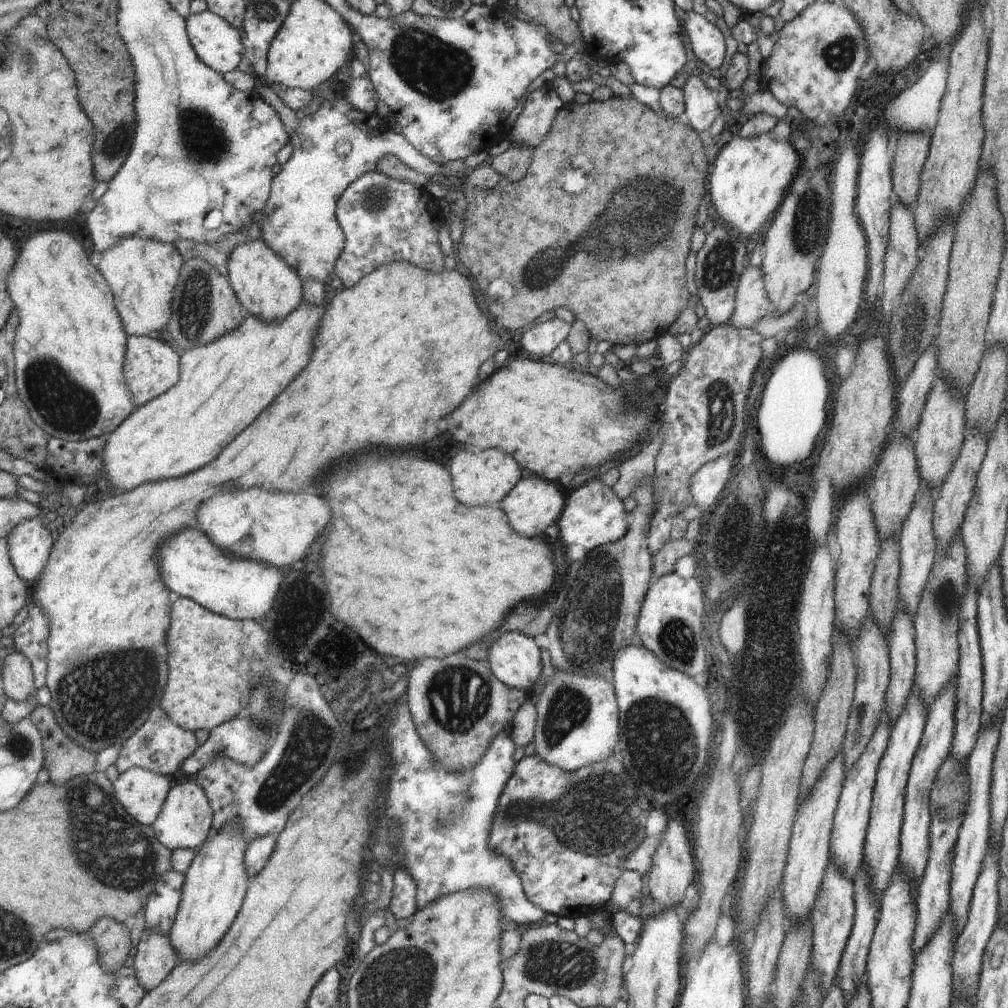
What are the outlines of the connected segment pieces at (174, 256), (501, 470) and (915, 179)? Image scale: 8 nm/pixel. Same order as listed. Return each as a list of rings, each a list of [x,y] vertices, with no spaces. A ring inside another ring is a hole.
[[[127,236],[120,239],[112,248],[105,249],[100,254],[95,254],[100,260],[100,274],[106,278],[110,284],[114,296],[116,296],[116,308],[121,316],[127,336],[132,335],[160,335],[158,332],[166,328],[170,320],[170,306],[174,287],[178,282],[180,269],[185,263],[181,254],[175,249],[173,244],[161,243],[152,239],[141,239],[136,236]]]
[[[461,449],[447,468],[454,480],[454,496],[464,506],[498,506],[499,502],[522,480],[521,466],[500,449]]]
[[[900,133],[891,181],[896,202],[910,206],[917,198],[924,163],[929,155],[930,135],[927,133]]]

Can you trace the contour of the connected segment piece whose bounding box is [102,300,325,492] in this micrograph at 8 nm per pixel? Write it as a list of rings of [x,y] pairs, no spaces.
[[[303,300],[300,301],[300,304],[296,307],[296,310],[293,310],[283,321],[277,322],[266,322],[260,320],[258,317],[248,316],[243,321],[242,324],[233,331],[226,333],[224,336],[221,336],[219,339],[212,341],[210,344],[204,346],[195,346],[190,350],[183,350],[179,352],[178,358],[178,367],[180,369],[180,380],[176,383],[176,386],[170,388],[169,391],[166,391],[164,394],[161,394],[159,397],[148,401],[142,406],[136,407],[134,412],[130,414],[126,420],[116,430],[113,430],[112,433],[106,438],[107,443],[105,444],[102,458],[103,458],[103,472],[102,474],[106,475],[106,478],[110,480],[111,485],[115,489],[120,489],[122,492],[132,490],[137,486],[140,486],[144,483],[156,482],[159,480],[168,480],[171,478],[178,478],[179,476],[184,476],[187,473],[194,472],[203,466],[206,466],[211,460],[214,460],[220,452],[223,451],[223,448],[232,442],[244,430],[248,428],[256,416],[260,416],[260,412],[294,380],[294,376],[298,376],[304,366],[308,364],[310,360],[310,355],[313,349],[313,336],[319,327],[319,322],[321,321],[321,316],[325,308],[323,305],[309,305]]]

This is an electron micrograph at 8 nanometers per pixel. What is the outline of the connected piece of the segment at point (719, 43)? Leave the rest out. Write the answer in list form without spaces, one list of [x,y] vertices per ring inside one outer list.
[[[693,10],[682,12],[681,17],[684,35],[687,34],[696,58],[709,70],[720,68],[726,56],[726,45],[718,27]]]

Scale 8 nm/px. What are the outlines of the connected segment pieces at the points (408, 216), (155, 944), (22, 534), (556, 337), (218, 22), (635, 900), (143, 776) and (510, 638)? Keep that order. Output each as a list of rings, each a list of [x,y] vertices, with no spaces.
[[[376,170],[359,176],[348,185],[338,199],[335,212],[338,224],[346,237],[345,247],[339,259],[336,260],[334,274],[342,280],[343,288],[349,289],[356,286],[364,276],[394,261],[408,261],[430,273],[441,273],[445,269],[445,255],[438,242],[438,230],[444,224],[444,217],[434,205],[433,199],[425,193],[423,188],[389,177]]]
[[[146,928],[134,949],[135,977],[146,993],[156,988],[179,963],[177,954],[166,935]]]
[[[36,517],[35,519],[22,521],[20,524],[17,524],[7,536],[7,541],[9,559],[14,570],[29,585],[34,584],[46,566],[50,551],[55,543],[55,535],[43,525],[40,517]]]
[[[554,317],[530,328],[521,339],[523,348],[534,356],[548,356],[555,348],[567,340],[571,324]]]
[[[208,10],[185,19],[192,48],[205,65],[220,74],[238,69],[244,45],[236,28]]]
[[[626,871],[615,882],[614,892],[612,893],[611,902],[620,906],[621,911],[628,914],[643,916],[643,898],[644,882],[643,875],[636,871]]]
[[[132,767],[113,782],[121,805],[143,825],[152,827],[172,788],[166,775],[142,767]]]
[[[507,632],[499,636],[488,649],[487,665],[494,676],[510,688],[531,694],[533,685],[540,681],[542,669],[542,647],[536,644],[534,638],[524,633]]]

